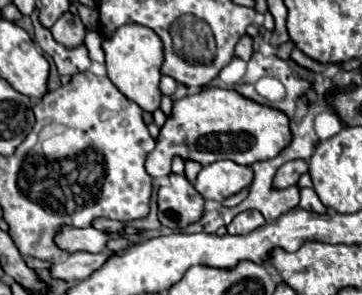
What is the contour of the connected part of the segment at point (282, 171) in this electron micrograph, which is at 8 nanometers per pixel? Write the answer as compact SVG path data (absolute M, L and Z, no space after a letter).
M305 160L285 162L285 164L277 170L277 174L275 174L275 178L273 178L273 188L275 188L275 190L283 190L283 188L287 188L287 186L293 186L293 184L297 184L299 176L305 174L305 172L307 172L307 162L305 162Z

